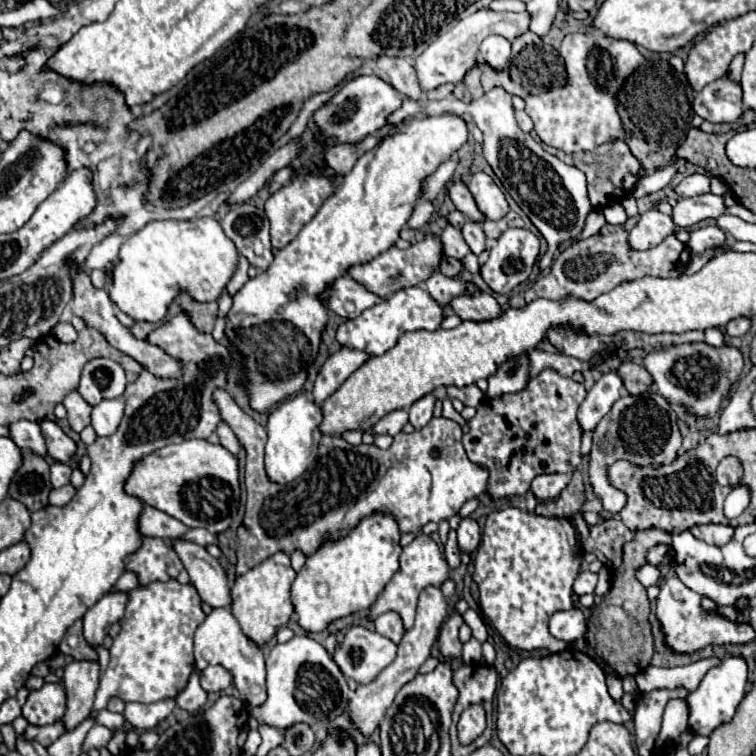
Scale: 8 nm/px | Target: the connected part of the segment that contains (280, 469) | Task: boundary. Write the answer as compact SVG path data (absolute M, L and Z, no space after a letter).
M299 392L283 400L267 418L267 446L265 446L265 470L277 484L287 484L299 478L307 466L315 460L315 452L321 440L319 424L323 420L321 408L311 400L307 392Z

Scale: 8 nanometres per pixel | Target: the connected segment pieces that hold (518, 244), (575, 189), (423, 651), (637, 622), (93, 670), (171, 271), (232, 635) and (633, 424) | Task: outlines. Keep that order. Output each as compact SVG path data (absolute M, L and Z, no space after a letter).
M509 228L505 230L497 244L489 250L489 260L481 268L481 276L487 282L487 286L497 294L509 294L517 284L525 282L539 258L539 238L525 228Z
M493 88L479 100L466 104L460 100L441 100L441 110L437 101L428 99L405 100L403 106L389 116L389 124L399 124L405 118L413 116L439 115L450 113L468 115L469 122L483 132L483 156L493 168L495 176L501 180L511 198L521 206L529 216L535 228L543 234L549 244L549 250L555 254L559 244L571 244L579 240L579 234L589 216L591 202L587 200L587 182L579 168L561 162L557 156L545 152L541 144L533 140L531 134L525 134L515 120L511 106L511 96L503 88Z
M427 586L421 594L419 594L419 604L417 604L417 618L415 618L415 624L409 632L405 632L403 640L399 642L399 650L397 650L397 656L395 660L369 684L365 686L359 686L355 690L355 698L349 702L349 714L353 718L353 722L359 726L359 730L369 736L377 726L379 722L383 720L387 708L391 706L395 694L403 688L403 684L407 684L409 680L413 680L417 676L417 670L419 666L429 658L431 654L431 646L435 644L437 640L437 634L439 634L439 628L443 624L447 616L447 600L445 596L441 594L439 588L435 586Z
M637 530L635 538L623 546L623 564L613 570L613 586L603 602L593 608L589 620L589 642L595 652L621 676L635 676L649 666L653 656L653 630L649 622L649 600L645 588L635 578L635 570L645 564L645 552L653 544L671 544L671 534L663 530Z
M73 660L65 666L63 684L67 692L67 712L63 716L63 724L67 730L79 726L89 716L95 700L95 690L99 686L99 676L99 662Z
M199 218L197 222L191 220L163 220L163 222L149 222L139 232L131 234L119 250L119 262L113 266L111 274L111 288L107 288L109 298L133 320L147 320L157 322L165 316L171 300L177 296L179 290L187 290L199 302L213 302L221 296L223 288L227 286L229 278L237 268L237 248L231 238L225 236L221 224L215 218Z
M215 608L195 632L195 666L197 670L205 670L209 664L221 664L233 674L235 686L239 690L239 698L245 704L259 706L263 704L263 700L267 700L265 656L261 648L243 634L239 622L235 620L229 608Z
M647 392L643 396L623 396L619 398L611 412L597 424L591 448L591 464L589 464L589 478L593 484L595 494L601 498L605 510L619 514L627 504L625 492L617 490L609 482L607 468L617 460L629 460L637 466L651 466L651 464L671 464L681 448L683 436L677 426L677 416L667 400L657 392Z

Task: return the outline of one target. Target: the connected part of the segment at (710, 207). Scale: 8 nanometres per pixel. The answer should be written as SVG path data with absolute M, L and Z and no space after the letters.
M703 194L703 196L697 196L697 198L681 198L681 200L677 200L677 204L673 206L671 218L673 218L673 222L677 226L689 228L689 226L697 224L699 220L717 218L721 214L725 214L723 196Z

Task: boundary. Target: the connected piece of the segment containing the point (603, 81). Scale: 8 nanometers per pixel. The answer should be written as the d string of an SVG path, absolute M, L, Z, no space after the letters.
M599 32L567 34L559 54L565 60L565 84L525 98L525 112L533 120L539 138L545 144L565 152L595 150L611 140L623 140L617 96L623 88L623 76L631 76L639 64L645 64L645 56L633 42L615 40Z

